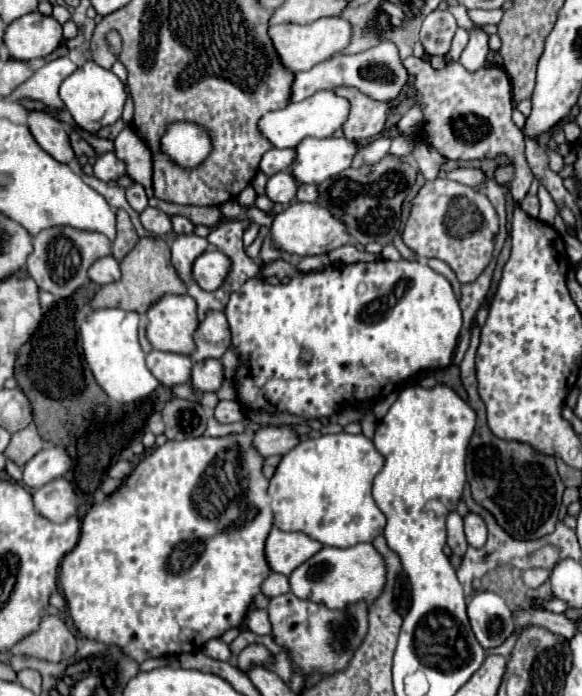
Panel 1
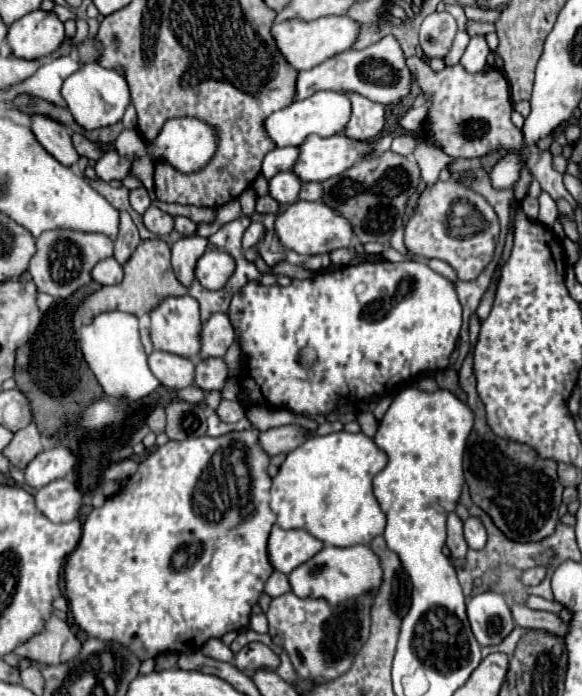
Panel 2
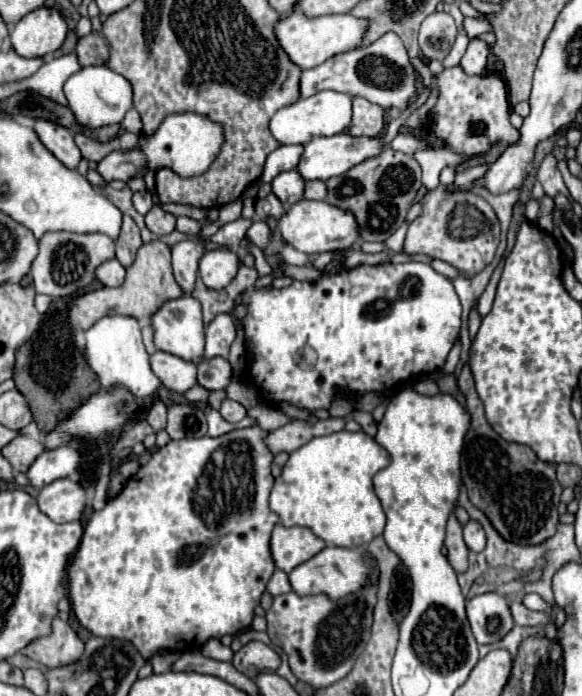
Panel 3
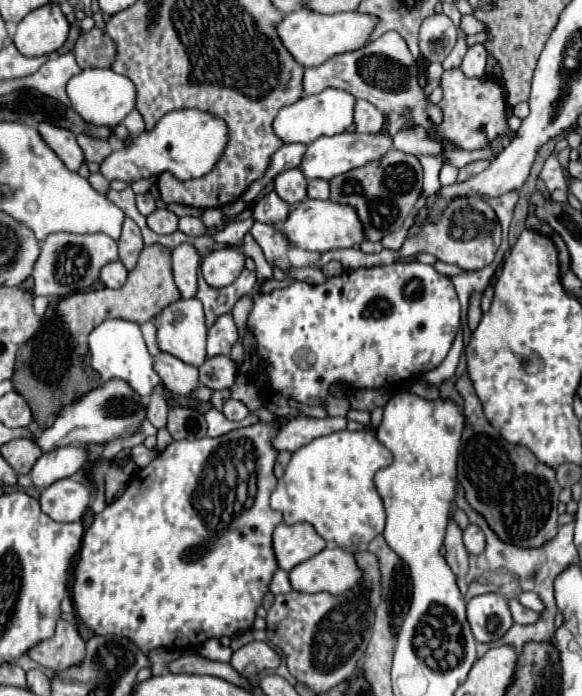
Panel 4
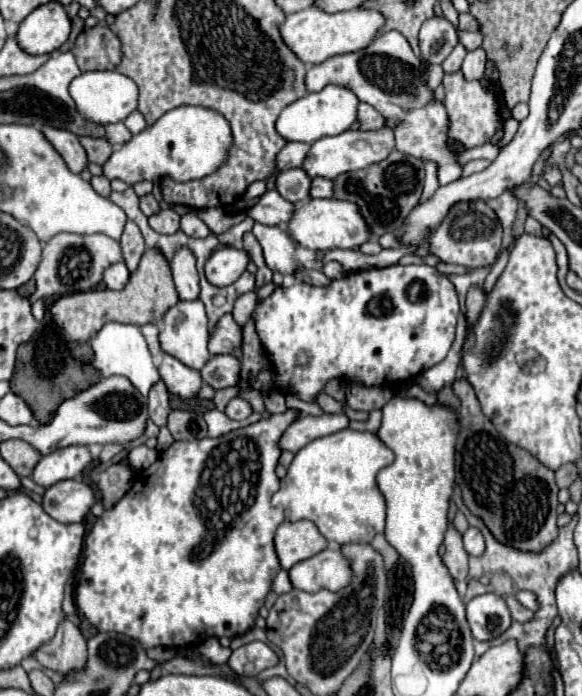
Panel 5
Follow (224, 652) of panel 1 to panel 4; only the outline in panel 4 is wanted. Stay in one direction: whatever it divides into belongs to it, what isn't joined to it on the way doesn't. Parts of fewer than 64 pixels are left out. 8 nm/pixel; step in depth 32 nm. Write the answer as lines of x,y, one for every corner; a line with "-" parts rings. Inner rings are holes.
210,638
206,640
200,650
198,650
204,658
208,660
214,660
214,662
230,662
232,658
232,648
224,648
216,638

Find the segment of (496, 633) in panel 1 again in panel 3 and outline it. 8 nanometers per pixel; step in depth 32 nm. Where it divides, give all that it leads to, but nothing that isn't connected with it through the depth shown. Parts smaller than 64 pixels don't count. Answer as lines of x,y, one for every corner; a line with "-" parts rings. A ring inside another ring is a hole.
496,592
480,594
468,600
466,612
478,644
500,642
514,626
506,598

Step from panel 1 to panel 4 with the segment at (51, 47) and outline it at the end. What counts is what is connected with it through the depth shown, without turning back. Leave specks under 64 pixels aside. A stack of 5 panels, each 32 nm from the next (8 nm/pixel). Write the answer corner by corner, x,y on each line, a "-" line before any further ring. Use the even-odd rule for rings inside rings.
44,4
32,10
14,34
14,44
24,56
42,56
56,52
68,38
70,24
58,4

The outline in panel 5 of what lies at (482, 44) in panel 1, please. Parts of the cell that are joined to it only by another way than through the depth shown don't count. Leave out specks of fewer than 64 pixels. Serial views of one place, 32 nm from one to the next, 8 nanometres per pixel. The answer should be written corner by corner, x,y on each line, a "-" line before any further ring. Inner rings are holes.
478,48
478,50
466,54
464,64
462,64
462,74
466,80
482,80
484,66
486,66
486,56
484,56
484,50

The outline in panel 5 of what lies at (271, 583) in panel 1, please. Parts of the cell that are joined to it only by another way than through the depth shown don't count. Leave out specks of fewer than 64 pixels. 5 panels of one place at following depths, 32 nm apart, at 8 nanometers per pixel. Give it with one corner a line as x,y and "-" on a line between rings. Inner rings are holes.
280,570
276,580
274,580
274,592
276,594
286,594
292,590
292,584
290,584
290,578
288,578
288,572
286,570

